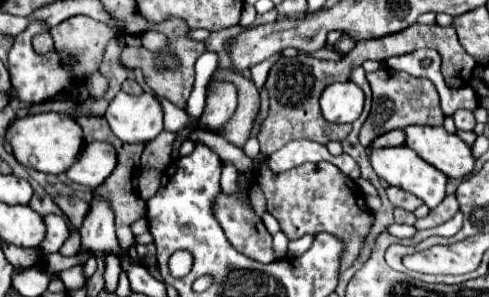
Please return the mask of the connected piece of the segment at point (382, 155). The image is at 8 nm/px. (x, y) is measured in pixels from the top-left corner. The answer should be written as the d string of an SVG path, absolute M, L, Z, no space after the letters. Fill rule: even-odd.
M402 145L402 147L388 147L388 149L372 149L370 163L372 163L372 167L374 167L374 171L376 171L376 175L380 179L384 179L388 185L400 187L400 189L416 195L430 209L434 209L436 205L440 205L442 199L444 199L444 195L446 195L446 181L448 181L448 177L442 171L438 171L436 167L432 167L430 163L422 161L406 145Z

